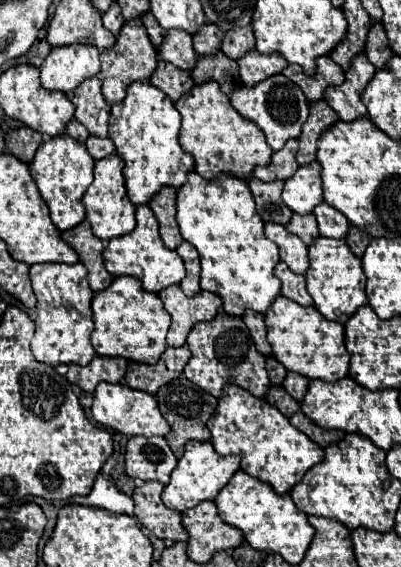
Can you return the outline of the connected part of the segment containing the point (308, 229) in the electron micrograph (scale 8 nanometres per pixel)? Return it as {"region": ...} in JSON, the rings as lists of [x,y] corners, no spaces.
{"region":[[[298,213],[292,215],[290,223],[286,225],[286,229],[294,235],[298,235],[306,245],[310,245],[320,233],[318,233],[318,223],[314,221],[312,213],[306,213],[306,217],[298,217]]]}

